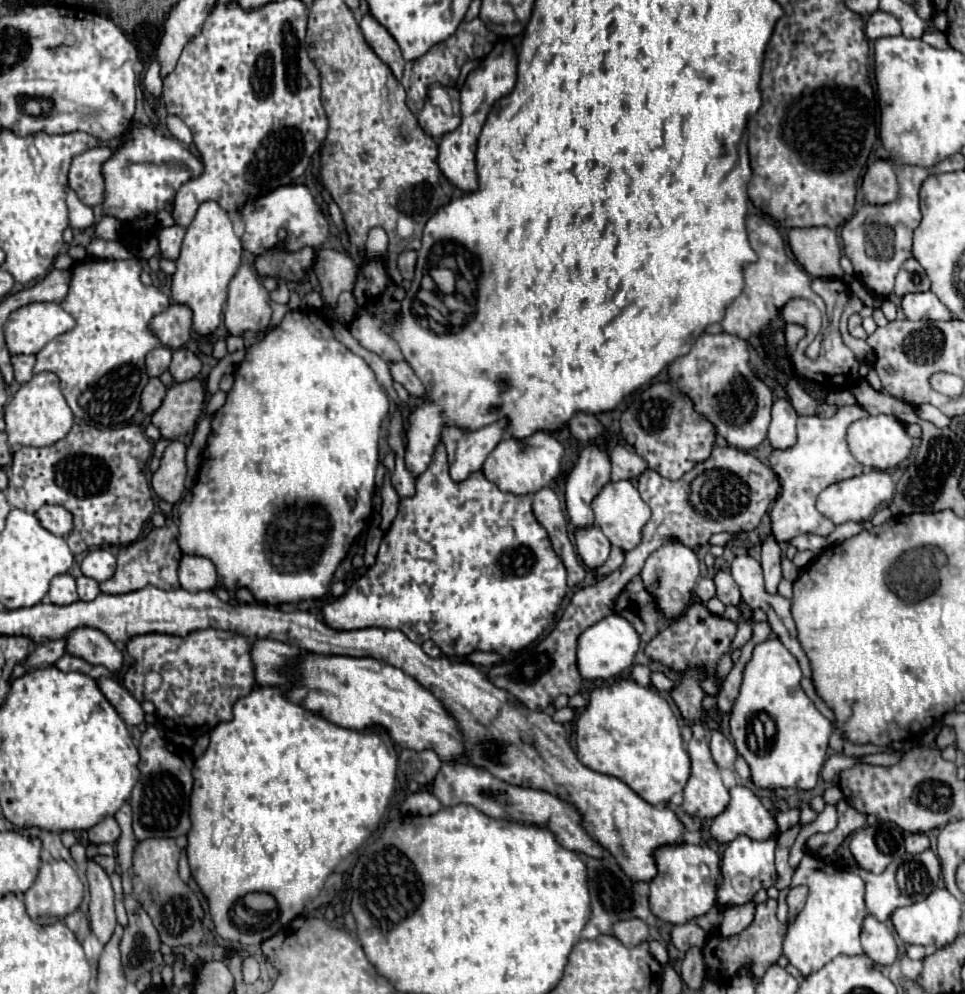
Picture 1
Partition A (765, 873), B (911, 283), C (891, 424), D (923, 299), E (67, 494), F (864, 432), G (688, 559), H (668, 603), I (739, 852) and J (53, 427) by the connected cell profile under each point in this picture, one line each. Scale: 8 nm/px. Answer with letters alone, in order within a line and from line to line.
A I
B
C F
D
E
G H
J

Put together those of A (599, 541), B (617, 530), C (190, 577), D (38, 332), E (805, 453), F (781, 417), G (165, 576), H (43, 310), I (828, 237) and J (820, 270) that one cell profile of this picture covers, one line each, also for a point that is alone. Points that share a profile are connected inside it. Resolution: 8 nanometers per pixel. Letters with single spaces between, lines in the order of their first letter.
A
B
C
D H
E
F
G
I J

